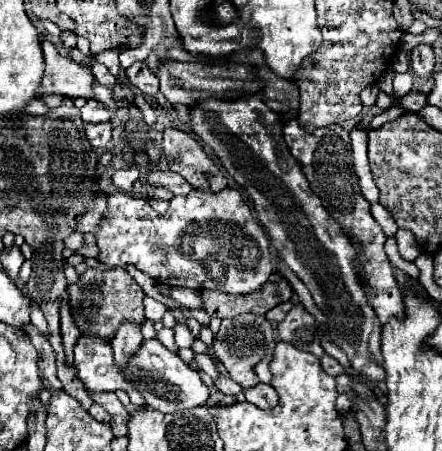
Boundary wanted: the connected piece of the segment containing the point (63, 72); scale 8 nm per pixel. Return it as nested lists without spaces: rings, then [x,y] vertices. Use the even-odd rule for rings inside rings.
[[[48,40],[42,42],[46,60],[44,78],[38,90],[40,94],[64,94],[70,98],[92,98],[94,96],[94,74],[90,64],[76,64],[68,56],[60,56],[56,46]]]

